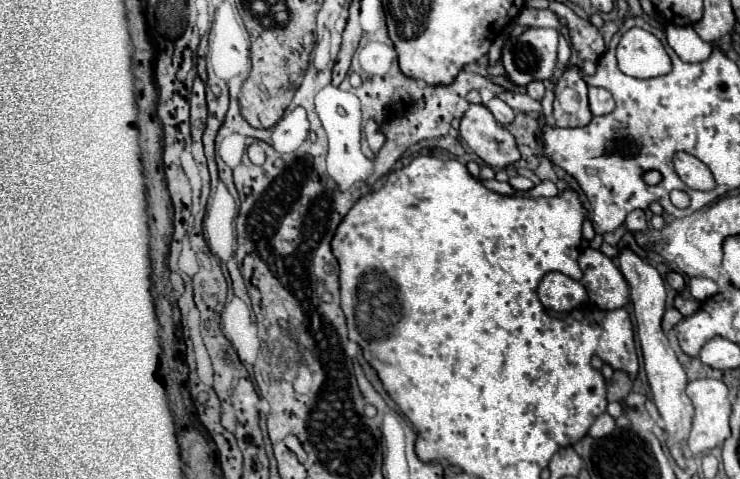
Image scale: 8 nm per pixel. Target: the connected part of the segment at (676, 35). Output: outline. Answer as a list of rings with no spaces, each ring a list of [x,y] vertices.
[[[667,26],[667,42],[683,62],[703,62],[713,46],[697,36],[691,26]]]

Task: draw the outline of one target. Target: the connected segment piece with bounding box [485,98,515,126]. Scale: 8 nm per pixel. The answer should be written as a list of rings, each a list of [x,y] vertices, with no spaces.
[[[491,98],[485,106],[489,108],[489,112],[493,114],[493,118],[495,118],[501,126],[511,124],[513,118],[515,118],[515,112],[513,112],[513,110],[503,102],[503,100],[499,100],[499,98]]]

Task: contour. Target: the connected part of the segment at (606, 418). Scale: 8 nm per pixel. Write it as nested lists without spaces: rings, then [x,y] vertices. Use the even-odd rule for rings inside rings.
[[[605,412],[605,414],[601,414],[601,416],[593,422],[593,426],[589,428],[589,436],[599,438],[599,436],[607,436],[607,434],[611,434],[613,430],[615,430],[615,420]]]

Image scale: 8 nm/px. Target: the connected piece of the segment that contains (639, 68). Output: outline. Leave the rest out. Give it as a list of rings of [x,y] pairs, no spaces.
[[[631,28],[621,36],[617,46],[619,70],[627,76],[647,80],[671,72],[671,58],[661,42],[643,28]]]

